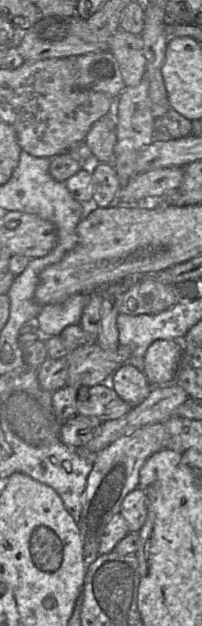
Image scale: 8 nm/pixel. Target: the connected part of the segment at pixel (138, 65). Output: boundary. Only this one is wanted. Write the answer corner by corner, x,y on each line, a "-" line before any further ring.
118,29
109,38
108,45
109,52
119,64
125,86
137,86
145,78
146,73
146,59
140,35

